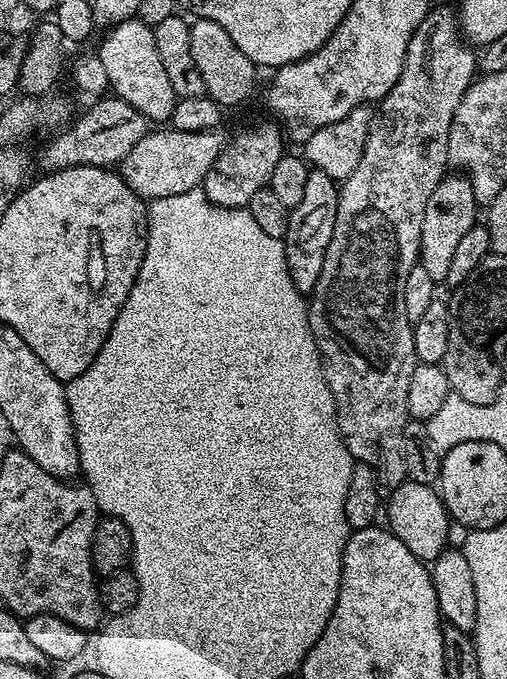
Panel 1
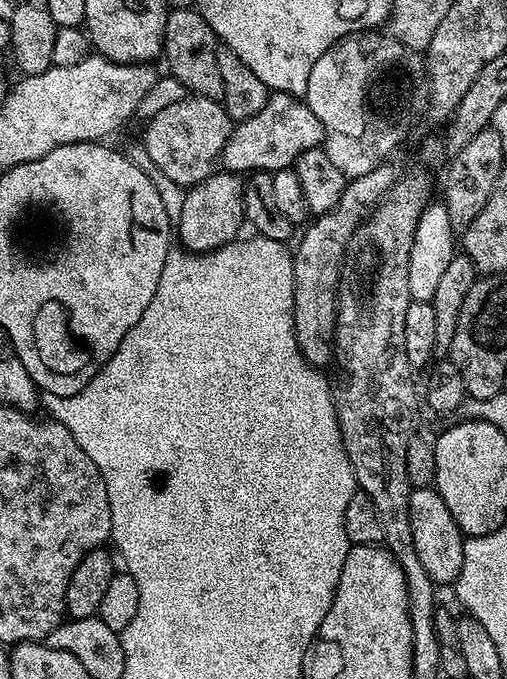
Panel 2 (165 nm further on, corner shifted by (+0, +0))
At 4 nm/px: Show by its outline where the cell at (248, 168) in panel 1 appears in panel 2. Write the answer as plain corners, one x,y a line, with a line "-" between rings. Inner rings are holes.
217,170
200,184
191,185
184,193
182,214
174,221
174,232
179,243
189,252
213,252
232,243
241,235
240,227
245,227
244,219
244,180
235,172

